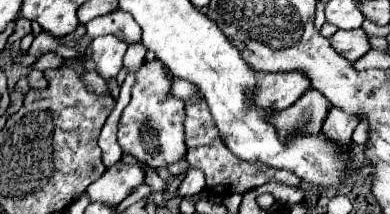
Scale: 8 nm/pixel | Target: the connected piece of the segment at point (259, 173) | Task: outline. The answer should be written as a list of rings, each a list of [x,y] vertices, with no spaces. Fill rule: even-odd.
[[[196,94],[192,98],[188,98],[184,102],[184,110],[186,110],[186,122],[184,122],[184,130],[186,130],[186,146],[188,146],[188,154],[186,160],[190,166],[194,168],[202,168],[206,174],[206,186],[210,192],[218,192],[218,194],[244,194],[256,186],[262,186],[266,182],[284,182],[290,186],[300,186],[300,178],[290,172],[290,170],[280,170],[280,168],[272,168],[268,164],[262,162],[244,162],[238,156],[234,156],[228,146],[224,144],[220,130],[208,110],[208,104],[204,102],[202,94]]]

